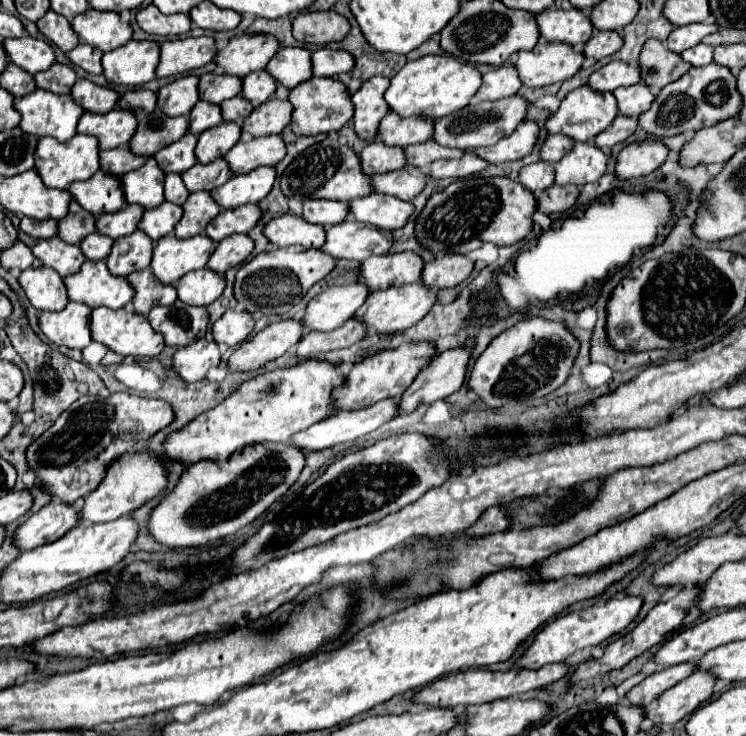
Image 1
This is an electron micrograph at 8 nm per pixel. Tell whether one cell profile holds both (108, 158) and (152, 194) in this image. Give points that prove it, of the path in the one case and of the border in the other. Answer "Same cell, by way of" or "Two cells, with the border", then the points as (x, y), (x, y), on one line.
Two cells, with the border (121, 179), (124, 174), (141, 168), (144, 162), (146, 162), (147, 157)

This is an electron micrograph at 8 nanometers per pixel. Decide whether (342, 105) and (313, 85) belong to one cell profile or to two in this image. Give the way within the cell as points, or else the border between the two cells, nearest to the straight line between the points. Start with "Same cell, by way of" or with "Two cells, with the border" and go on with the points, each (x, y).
Same cell, by way of (325, 96)

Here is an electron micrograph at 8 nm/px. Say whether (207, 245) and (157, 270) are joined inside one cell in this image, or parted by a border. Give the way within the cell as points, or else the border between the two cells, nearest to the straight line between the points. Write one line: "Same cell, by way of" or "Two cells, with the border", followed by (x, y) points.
Same cell, by way of (166, 260)

